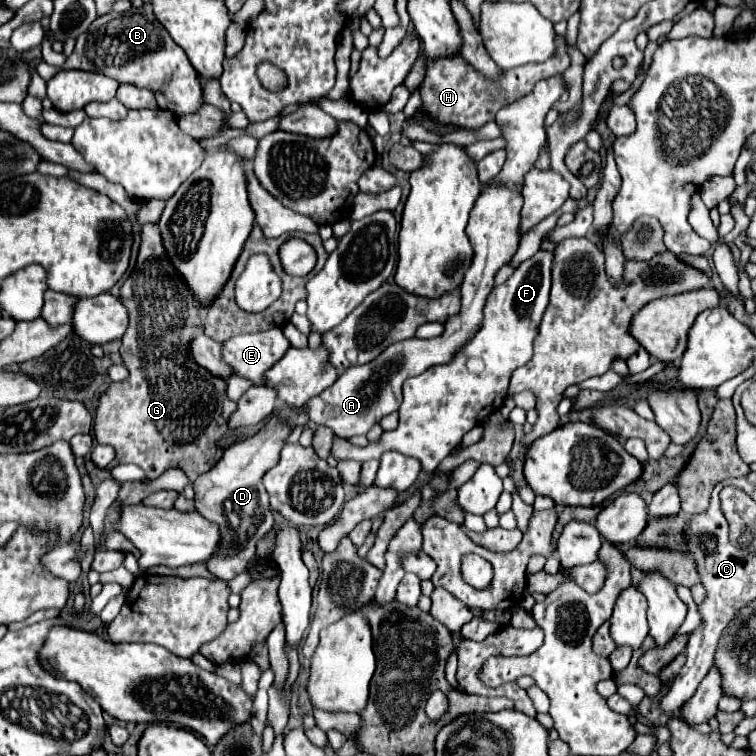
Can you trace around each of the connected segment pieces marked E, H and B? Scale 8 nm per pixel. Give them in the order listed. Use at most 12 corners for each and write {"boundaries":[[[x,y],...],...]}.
{"boundaries":[[[280,327],[222,345],[234,375],[262,385],[290,349]],[[558,53],[482,77],[462,57],[430,63],[422,107],[436,123],[480,129],[500,107],[570,67]],[[150,5],[100,15],[64,69],[202,101],[186,53]]]}

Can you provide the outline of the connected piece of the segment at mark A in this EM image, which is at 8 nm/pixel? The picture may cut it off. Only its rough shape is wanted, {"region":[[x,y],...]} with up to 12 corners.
{"region":[[482,189],[458,315],[346,369],[308,419],[366,435],[398,411],[402,383],[448,363],[482,325],[496,271],[518,249],[522,193]]}

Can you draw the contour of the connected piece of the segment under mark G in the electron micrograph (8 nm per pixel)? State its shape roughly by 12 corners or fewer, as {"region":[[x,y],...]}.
{"region":[[144,223],[94,417],[150,479],[222,459],[236,403],[188,355],[204,307]]}

